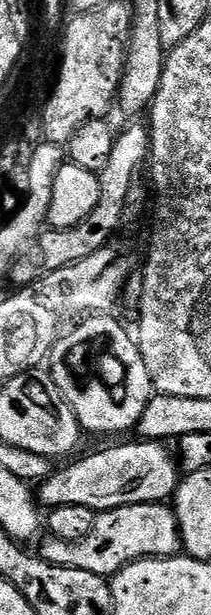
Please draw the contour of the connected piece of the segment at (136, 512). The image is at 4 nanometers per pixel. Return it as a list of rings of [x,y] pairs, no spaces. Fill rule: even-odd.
[[[166,503],[121,506],[96,515],[93,530],[81,542],[65,542],[48,535],[47,541],[37,548],[38,555],[62,568],[89,570],[104,578],[113,578],[122,568],[138,560],[157,560],[180,555],[183,540],[179,536],[179,523],[174,507]]]

